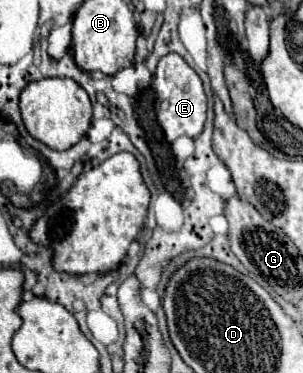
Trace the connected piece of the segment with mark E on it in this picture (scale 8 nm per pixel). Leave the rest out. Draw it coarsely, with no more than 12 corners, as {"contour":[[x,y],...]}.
{"contour":[[178,53],[158,61],[157,120],[172,143],[202,133],[202,79]]}

